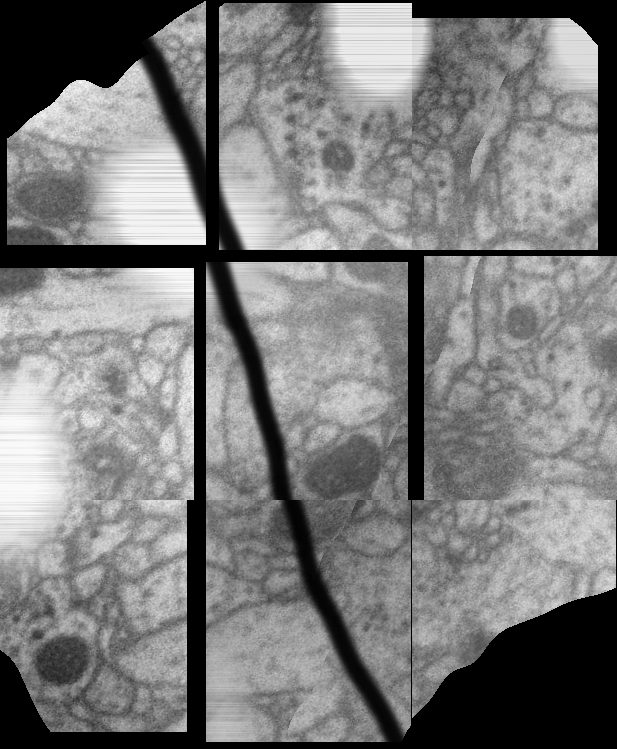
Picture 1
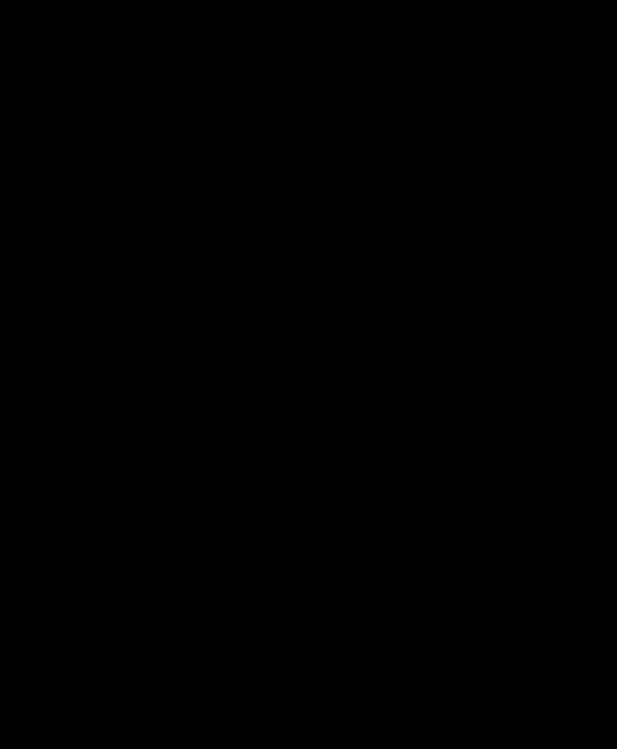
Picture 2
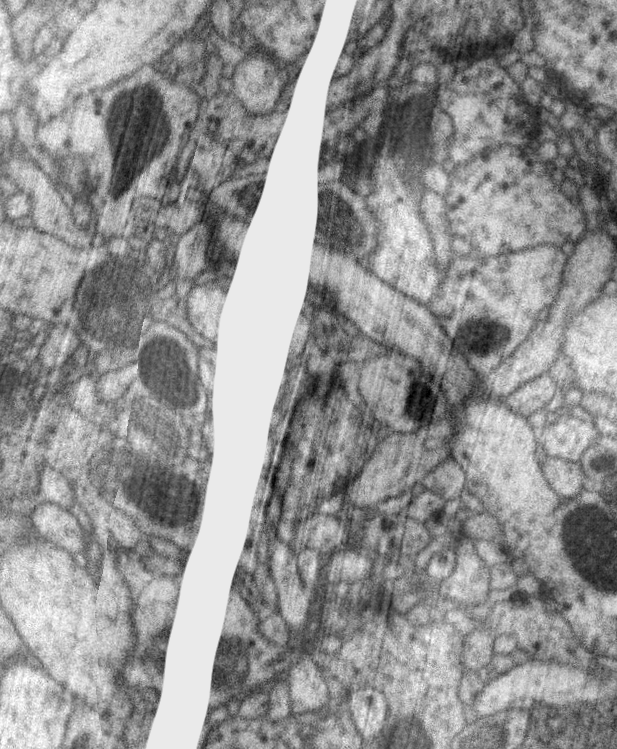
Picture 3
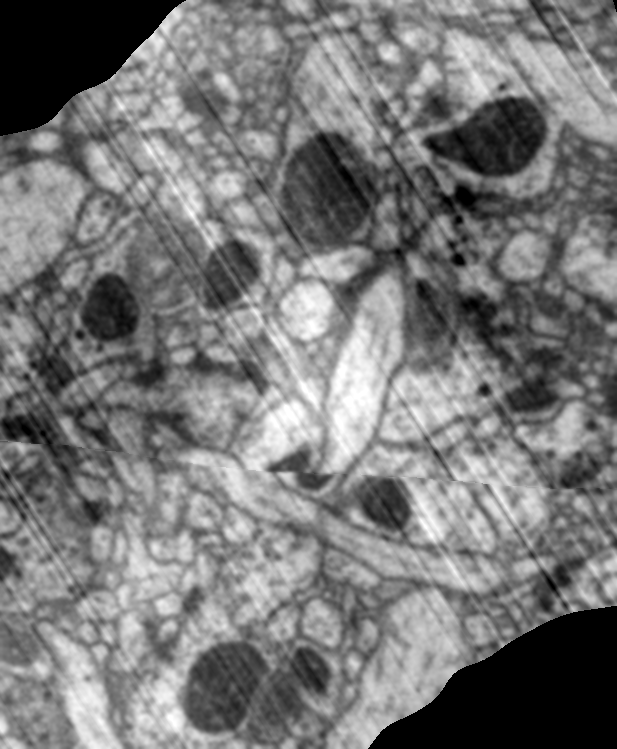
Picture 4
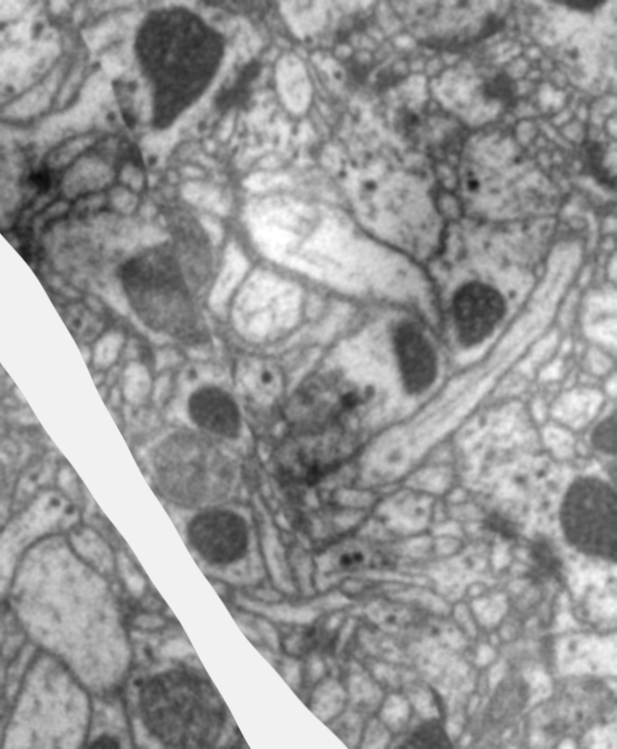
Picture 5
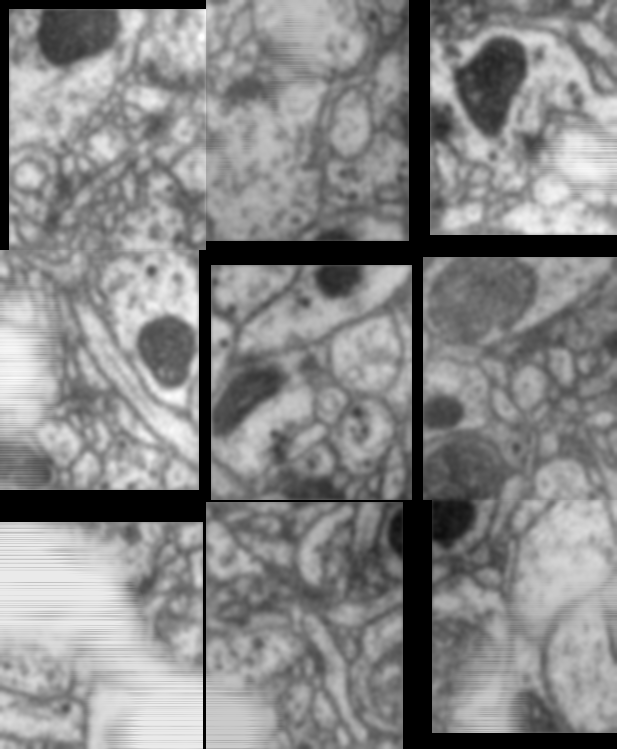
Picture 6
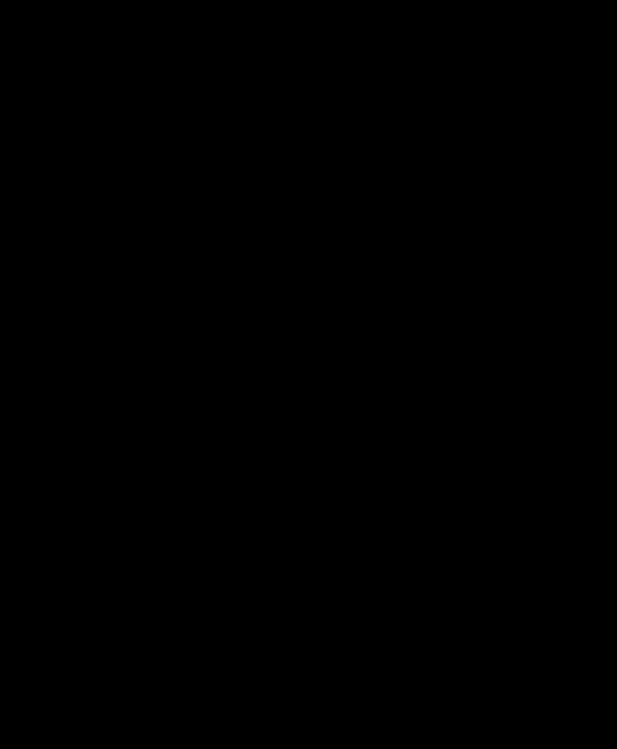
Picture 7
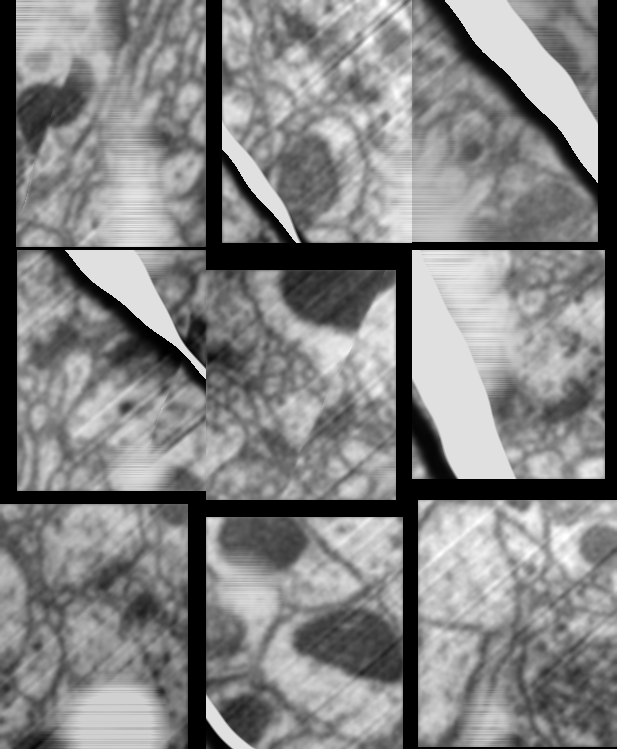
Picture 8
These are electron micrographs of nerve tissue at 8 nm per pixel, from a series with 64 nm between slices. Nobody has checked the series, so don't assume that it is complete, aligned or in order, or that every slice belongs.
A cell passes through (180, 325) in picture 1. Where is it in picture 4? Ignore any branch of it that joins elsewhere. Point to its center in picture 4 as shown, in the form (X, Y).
(240, 531)

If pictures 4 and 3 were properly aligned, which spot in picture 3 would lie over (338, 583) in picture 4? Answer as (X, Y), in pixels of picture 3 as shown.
(540, 409)

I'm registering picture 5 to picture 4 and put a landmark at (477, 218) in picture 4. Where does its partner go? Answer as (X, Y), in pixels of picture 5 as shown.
(251, 105)

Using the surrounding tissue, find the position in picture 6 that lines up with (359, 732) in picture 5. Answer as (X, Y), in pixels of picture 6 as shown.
(296, 742)

